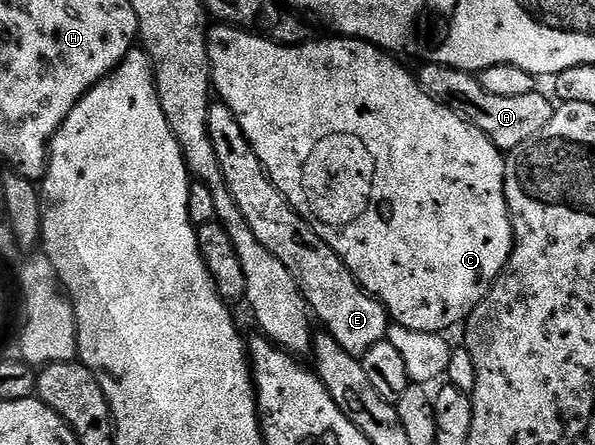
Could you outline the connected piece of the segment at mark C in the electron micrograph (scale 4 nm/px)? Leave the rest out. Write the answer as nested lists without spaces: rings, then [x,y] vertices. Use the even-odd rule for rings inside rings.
[[[218,23],[213,27],[215,29],[211,28],[206,34],[213,92],[217,96],[219,93],[221,104],[228,106],[232,115],[236,115],[240,131],[244,131],[270,182],[286,196],[290,206],[309,223],[312,231],[316,231],[316,235],[332,247],[359,285],[386,306],[393,324],[403,325],[412,331],[441,334],[453,325],[461,326],[470,312],[486,298],[486,292],[502,274],[514,251],[514,232],[504,191],[506,157],[503,150],[497,149],[492,139],[488,139],[488,135],[484,135],[484,131],[477,129],[472,122],[465,121],[460,114],[429,97],[420,87],[417,76],[409,73],[397,56],[376,45],[341,35],[330,35],[327,41],[307,39],[301,45],[277,45],[267,37],[232,25]]]

